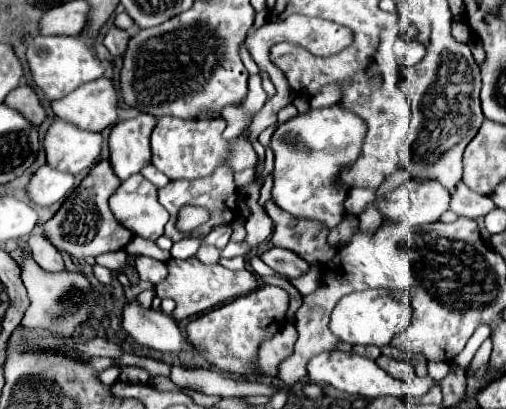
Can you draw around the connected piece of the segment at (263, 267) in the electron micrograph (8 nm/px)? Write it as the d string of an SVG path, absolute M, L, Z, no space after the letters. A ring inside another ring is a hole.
M254 256L254 257L252 257L252 258L249 260L249 263L250 263L250 265L251 265L253 271L254 271L257 275L259 275L259 276L261 276L261 277L264 277L264 276L271 276L271 275L277 275L277 276L280 276L280 277L282 277L282 278L287 279L287 278L284 277L284 276L281 276L281 275L278 275L278 274L274 273L274 271L273 271L270 267L268 267L268 266L260 259L259 256Z

